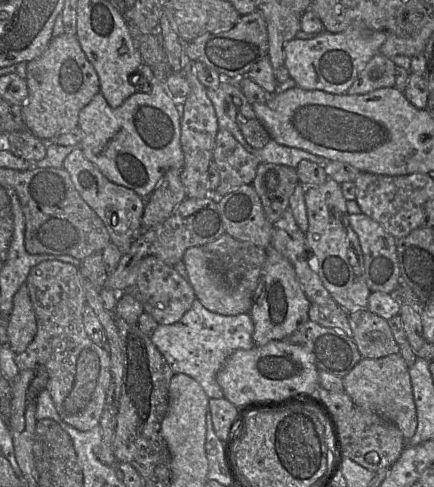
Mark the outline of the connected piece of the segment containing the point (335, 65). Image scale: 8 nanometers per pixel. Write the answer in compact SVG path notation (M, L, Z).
M348 27L345 31L332 34L326 31L311 39L293 38L284 45L284 66L296 86L305 90L321 90L331 94L347 94L358 73L372 57L380 54L380 47L386 40L386 33L369 30L366 27Z

